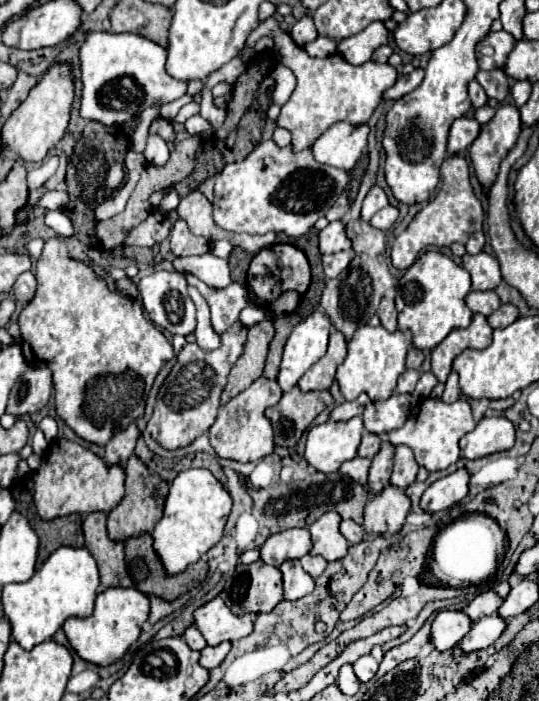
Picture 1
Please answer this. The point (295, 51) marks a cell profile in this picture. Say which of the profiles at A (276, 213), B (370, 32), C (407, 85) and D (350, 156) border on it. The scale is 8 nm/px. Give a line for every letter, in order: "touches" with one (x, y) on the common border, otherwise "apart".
A: touches (299, 150)
B: touches (348, 61)
C: touches (390, 87)
D: touches (335, 123)

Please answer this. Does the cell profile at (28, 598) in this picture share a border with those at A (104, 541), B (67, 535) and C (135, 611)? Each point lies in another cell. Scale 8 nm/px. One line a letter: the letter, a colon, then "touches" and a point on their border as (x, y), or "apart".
A: touches (96, 565)
B: touches (60, 547)
C: touches (84, 616)

